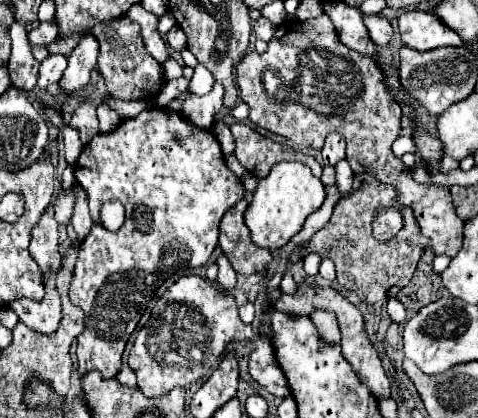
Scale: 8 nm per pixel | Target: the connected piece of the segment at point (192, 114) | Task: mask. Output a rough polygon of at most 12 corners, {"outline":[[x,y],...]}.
{"outline":[[218,83],[206,95],[190,95],[184,117],[210,129],[222,109]]}

